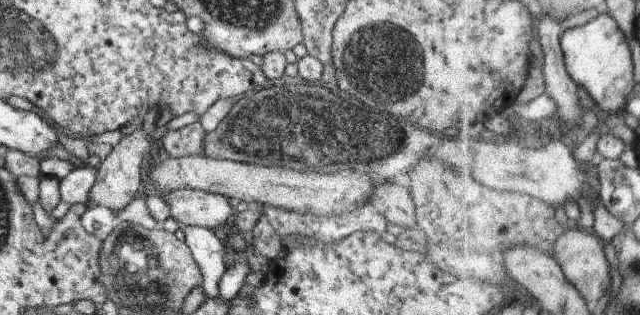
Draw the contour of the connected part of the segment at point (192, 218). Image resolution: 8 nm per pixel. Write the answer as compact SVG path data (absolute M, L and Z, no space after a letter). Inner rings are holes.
M185 188L168 193L165 197L170 217L183 225L213 229L217 225L223 225L233 211L234 202L229 198L203 190Z

